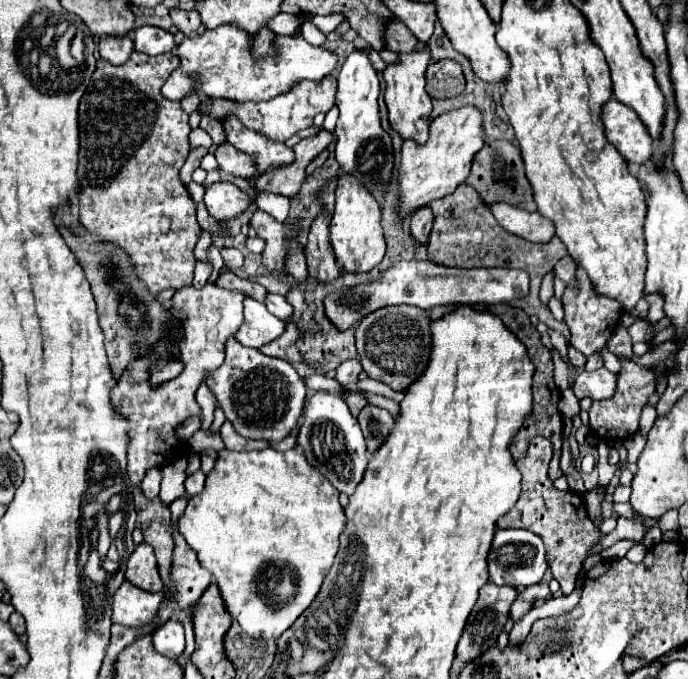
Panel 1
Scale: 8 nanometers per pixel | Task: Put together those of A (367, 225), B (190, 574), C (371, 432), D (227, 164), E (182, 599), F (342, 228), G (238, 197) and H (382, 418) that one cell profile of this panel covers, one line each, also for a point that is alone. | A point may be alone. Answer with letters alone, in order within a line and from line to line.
A F
B E
C H
D
G

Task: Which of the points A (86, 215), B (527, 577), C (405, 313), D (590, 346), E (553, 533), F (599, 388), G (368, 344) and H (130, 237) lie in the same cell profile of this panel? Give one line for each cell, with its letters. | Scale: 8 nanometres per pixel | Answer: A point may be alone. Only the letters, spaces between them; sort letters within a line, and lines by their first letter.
A H
B
C G
D
E
F

